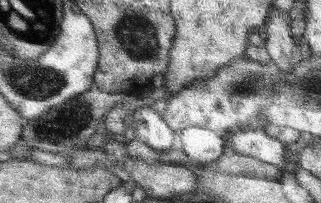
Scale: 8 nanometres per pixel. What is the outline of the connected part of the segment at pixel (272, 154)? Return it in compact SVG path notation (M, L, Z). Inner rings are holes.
M259 129L239 130L224 140L224 147L233 153L246 154L277 166L289 162L284 160L287 145L285 139L270 138L264 130Z

